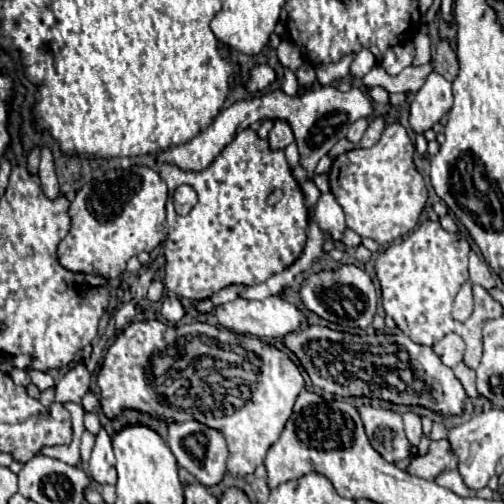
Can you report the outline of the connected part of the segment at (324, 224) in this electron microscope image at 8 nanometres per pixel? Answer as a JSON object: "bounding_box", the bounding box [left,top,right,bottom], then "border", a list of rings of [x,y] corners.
{"bounding_box":[314,194,346,240],"border":[[[322,194],[316,208],[314,208],[314,220],[318,226],[332,236],[332,240],[342,240],[344,230],[346,230],[346,220],[344,220],[344,210],[336,202],[332,194]]]}

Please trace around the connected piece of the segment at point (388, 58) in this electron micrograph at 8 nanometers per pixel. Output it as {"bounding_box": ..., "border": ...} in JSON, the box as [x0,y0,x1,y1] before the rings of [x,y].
{"bounding_box":[382,42,414,74],"border":[[[402,42],[402,44],[396,44],[392,50],[388,50],[388,54],[384,56],[384,62],[382,62],[382,68],[388,72],[388,74],[400,74],[406,66],[412,66],[414,62],[414,44],[412,42]]]}

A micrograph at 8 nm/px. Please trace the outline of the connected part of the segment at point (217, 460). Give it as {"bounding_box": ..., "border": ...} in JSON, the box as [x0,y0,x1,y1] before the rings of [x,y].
{"bounding_box":[168,420,228,486],"border":[[[196,420],[170,422],[168,424],[168,446],[170,446],[172,454],[176,456],[178,464],[184,466],[190,474],[194,474],[200,484],[212,486],[212,484],[218,484],[222,480],[222,476],[226,472],[228,448],[226,448],[224,436],[218,430],[208,428]]]}

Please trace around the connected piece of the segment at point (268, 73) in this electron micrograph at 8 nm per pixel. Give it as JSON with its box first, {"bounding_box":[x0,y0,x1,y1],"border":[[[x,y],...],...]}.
{"bounding_box":[246,66,276,92],"border":[[[256,66],[252,72],[250,72],[250,80],[246,84],[246,88],[250,92],[258,92],[258,90],[264,90],[268,88],[272,82],[274,82],[276,74],[270,66]]]}

